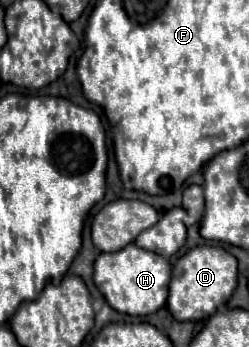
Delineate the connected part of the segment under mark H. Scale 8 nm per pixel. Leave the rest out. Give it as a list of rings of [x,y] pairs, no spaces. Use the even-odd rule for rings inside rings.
[[[134,242],[118,252],[102,252],[94,262],[94,282],[108,304],[130,316],[154,314],[166,304],[170,280],[170,262],[156,252],[138,248]]]

